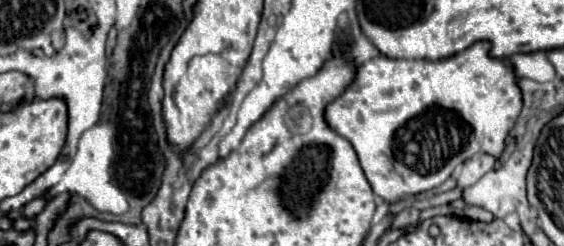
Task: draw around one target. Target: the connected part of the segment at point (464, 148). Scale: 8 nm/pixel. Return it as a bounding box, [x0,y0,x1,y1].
[325,42,521,204]

